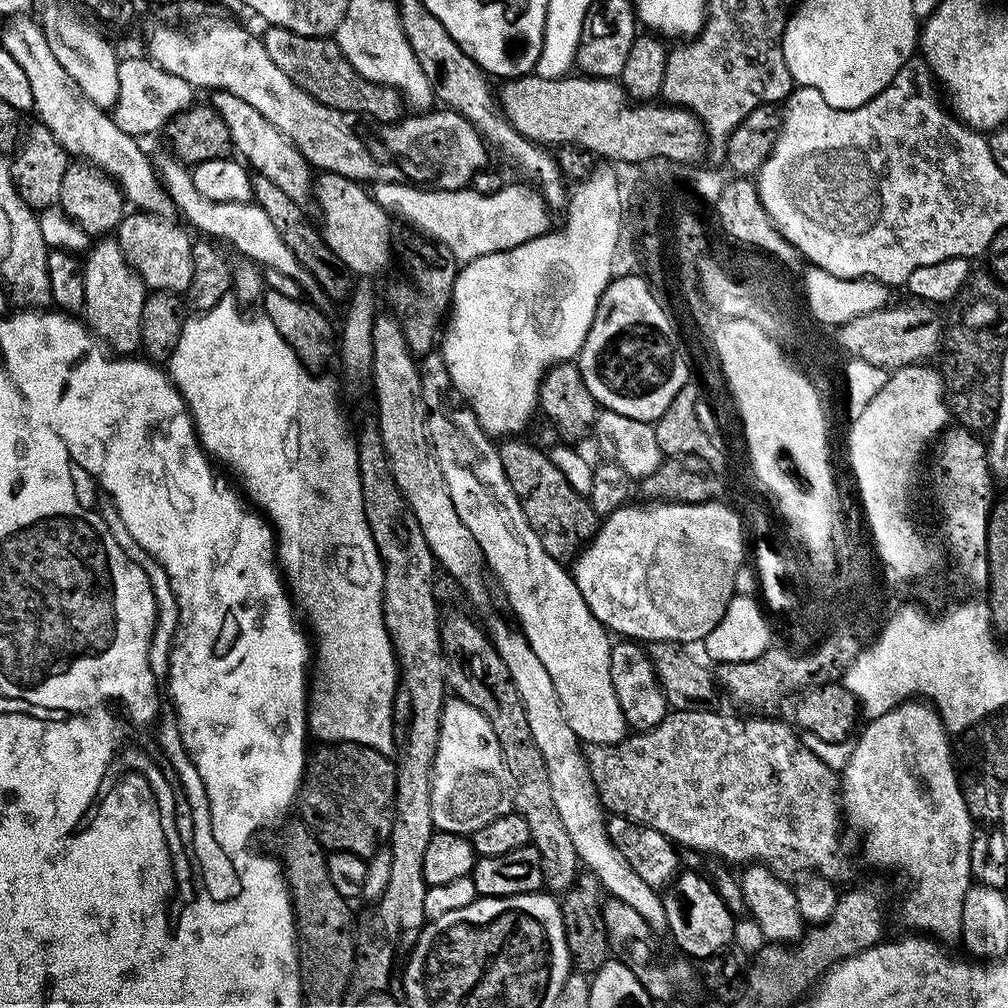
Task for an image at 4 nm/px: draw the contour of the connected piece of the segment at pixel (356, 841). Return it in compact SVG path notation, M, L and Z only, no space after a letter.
M328 742L316 752L316 765L301 783L298 793L299 819L316 835L316 841L332 852L349 852L371 858L392 834L392 819L396 816L396 766L391 755L361 744Z

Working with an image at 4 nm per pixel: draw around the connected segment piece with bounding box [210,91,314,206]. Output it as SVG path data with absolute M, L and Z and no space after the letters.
M213 91L211 96L212 107L218 110L218 114L222 114L222 122L226 122L230 130L235 155L255 175L270 178L270 182L276 183L287 196L294 198L296 204L307 205L307 200L311 201L314 196L314 169L296 144L290 142L290 138L286 138L286 134L282 134L274 122L262 118L262 114L258 114L250 102L242 102L242 98L236 94Z

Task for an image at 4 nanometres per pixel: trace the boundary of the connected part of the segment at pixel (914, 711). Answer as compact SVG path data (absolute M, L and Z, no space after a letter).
M909 699L898 707L894 707L886 714L871 719L864 730L859 733L860 738L856 740L852 758L840 774L840 793L841 793L841 811L845 821L860 834L864 835L864 856L874 866L896 870L904 874L912 889L904 896L904 901L900 904L900 920L916 934L923 934L937 942L954 942L960 940L960 931L962 930L962 902L972 885L970 870L970 838L974 821L969 817L969 811L966 810L963 787L960 780L956 778L954 764L950 756L949 735L940 721L938 711L924 700Z

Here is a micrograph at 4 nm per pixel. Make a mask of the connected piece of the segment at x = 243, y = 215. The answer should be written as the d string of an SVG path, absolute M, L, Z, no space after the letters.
M165 152L165 154L155 156L154 167L175 211L181 212L185 220L200 231L197 233L222 242L225 242L225 239L244 255L245 259L258 266L278 270L280 274L289 275L294 282L298 282L301 291L311 303L322 306L325 301L327 302L327 293L321 290L321 286L314 276L298 262L294 252L287 249L286 242L282 241L281 234L275 229L274 222L261 207L258 207L254 202L216 203L213 199L202 197L202 194L194 187L191 171L169 153Z

